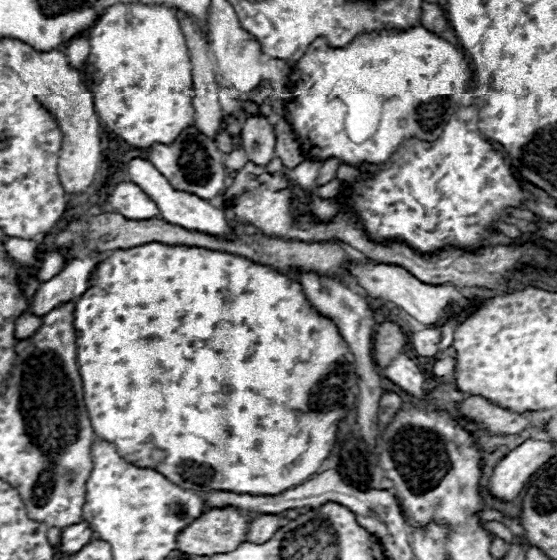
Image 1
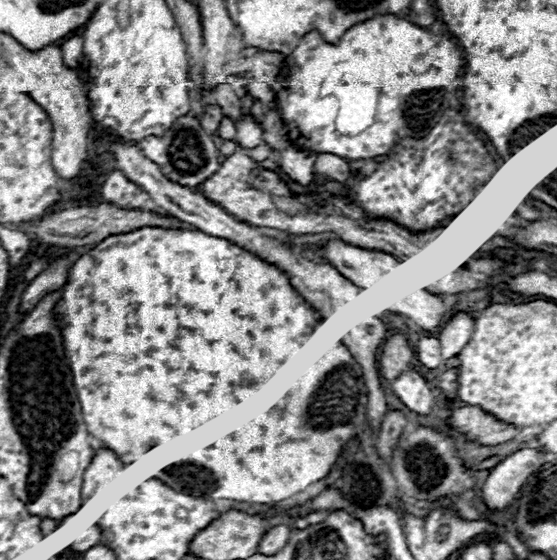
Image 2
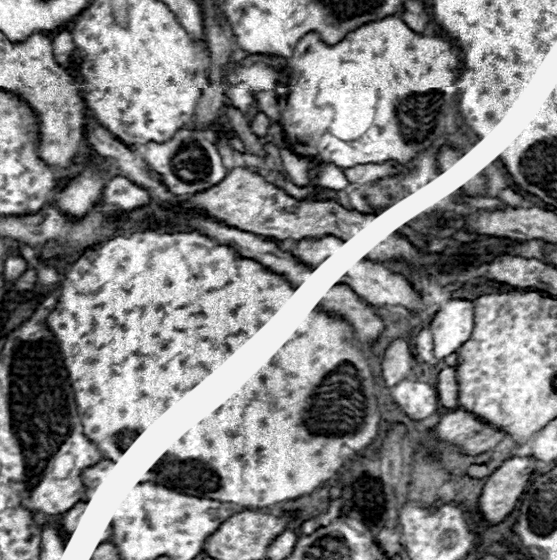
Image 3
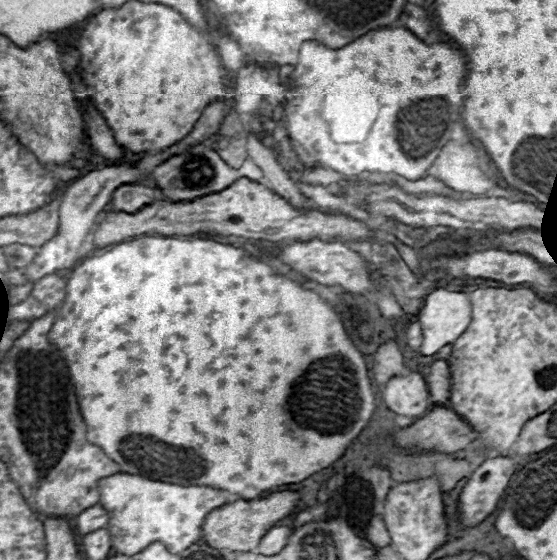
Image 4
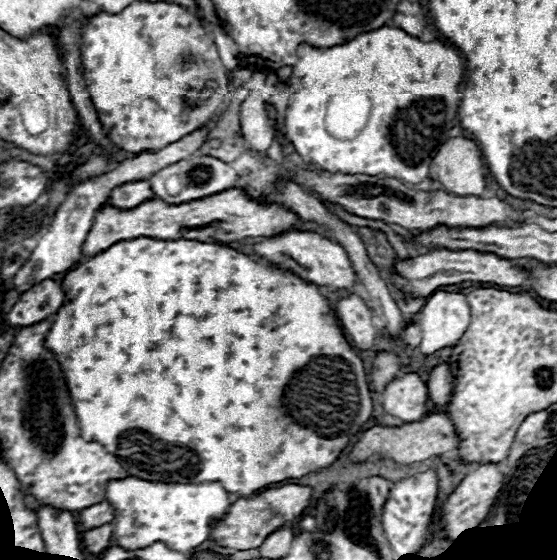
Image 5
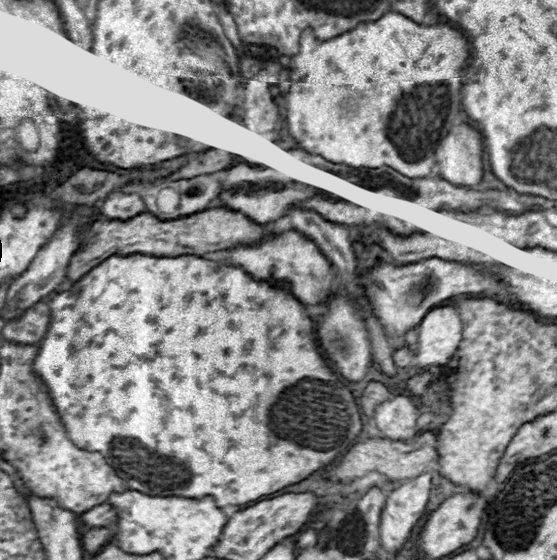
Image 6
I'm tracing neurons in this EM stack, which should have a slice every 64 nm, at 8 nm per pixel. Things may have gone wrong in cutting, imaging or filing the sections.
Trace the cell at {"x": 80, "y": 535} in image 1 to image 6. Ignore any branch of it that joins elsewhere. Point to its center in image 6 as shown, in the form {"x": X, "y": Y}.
{"x": 102, "y": 516}

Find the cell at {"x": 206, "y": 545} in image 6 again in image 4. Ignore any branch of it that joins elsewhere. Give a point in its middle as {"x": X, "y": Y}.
{"x": 142, "y": 511}

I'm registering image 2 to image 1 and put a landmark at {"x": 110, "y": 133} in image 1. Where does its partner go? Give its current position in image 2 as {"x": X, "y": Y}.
{"x": 105, "y": 126}

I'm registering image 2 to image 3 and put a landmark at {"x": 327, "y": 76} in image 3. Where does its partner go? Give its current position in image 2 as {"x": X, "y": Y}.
{"x": 327, "y": 75}

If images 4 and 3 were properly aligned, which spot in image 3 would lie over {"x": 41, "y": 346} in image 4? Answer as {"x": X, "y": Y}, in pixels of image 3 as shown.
{"x": 34, "y": 340}

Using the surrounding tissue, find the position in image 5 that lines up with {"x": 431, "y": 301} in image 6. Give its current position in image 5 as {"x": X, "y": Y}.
{"x": 437, "y": 287}

